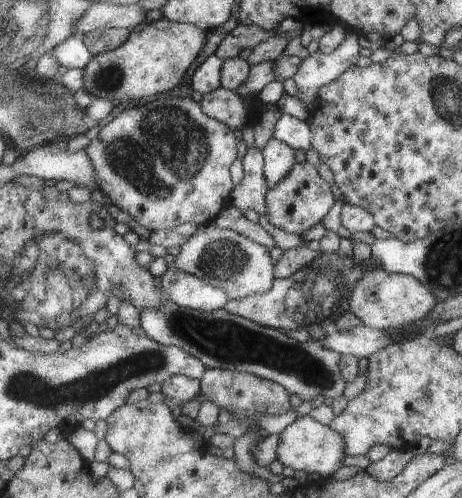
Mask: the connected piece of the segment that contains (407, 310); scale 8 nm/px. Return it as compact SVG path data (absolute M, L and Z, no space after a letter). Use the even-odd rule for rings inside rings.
M355 242L353 245L355 266L364 268L364 276L356 282L348 300L348 308L362 320L364 325L376 330L398 328L425 319L435 308L438 298L418 278L384 269L376 270L368 266L366 262L371 258L371 246L364 242Z

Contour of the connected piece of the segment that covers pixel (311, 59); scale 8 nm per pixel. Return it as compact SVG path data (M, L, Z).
M354 33L343 38L334 52L324 54L316 51L302 59L293 79L298 86L297 98L302 100L306 110L310 112L321 86L332 82L358 62L360 47L358 35Z

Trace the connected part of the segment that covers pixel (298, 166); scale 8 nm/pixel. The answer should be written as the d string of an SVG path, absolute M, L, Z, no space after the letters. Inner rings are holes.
M306 160L301 163L296 162L292 170L276 186L268 188L266 196L264 196L267 208L265 215L268 216L272 226L276 226L284 232L302 236L306 230L311 230L314 224L322 223L322 218L334 206L336 200L332 195L331 187L331 183L318 173L315 165Z

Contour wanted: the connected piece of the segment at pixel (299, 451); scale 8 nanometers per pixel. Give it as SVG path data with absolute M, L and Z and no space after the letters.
M310 415L298 417L279 434L278 448L276 448L276 460L293 470L304 471L306 474L320 474L324 478L331 479L332 474L342 467L342 460L346 456L342 434L332 430L331 426L316 422Z

